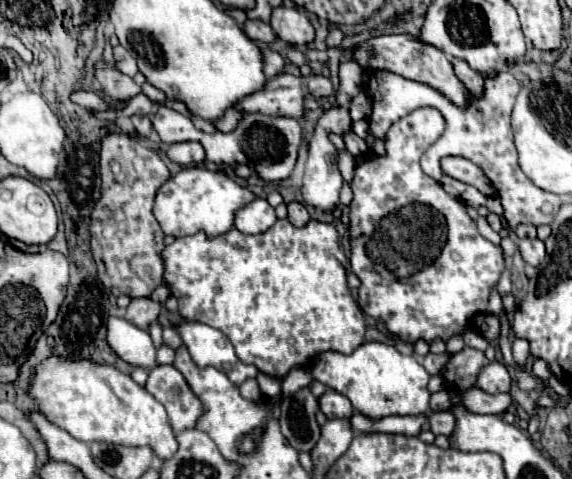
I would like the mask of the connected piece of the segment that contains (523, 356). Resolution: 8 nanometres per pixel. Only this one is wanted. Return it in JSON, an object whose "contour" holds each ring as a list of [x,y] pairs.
{"contour":[[[516,338],[516,340],[514,340],[514,346],[512,346],[512,356],[514,356],[514,362],[518,364],[520,370],[524,370],[526,360],[528,360],[528,354],[530,354],[530,352],[528,352],[528,342]]]}

